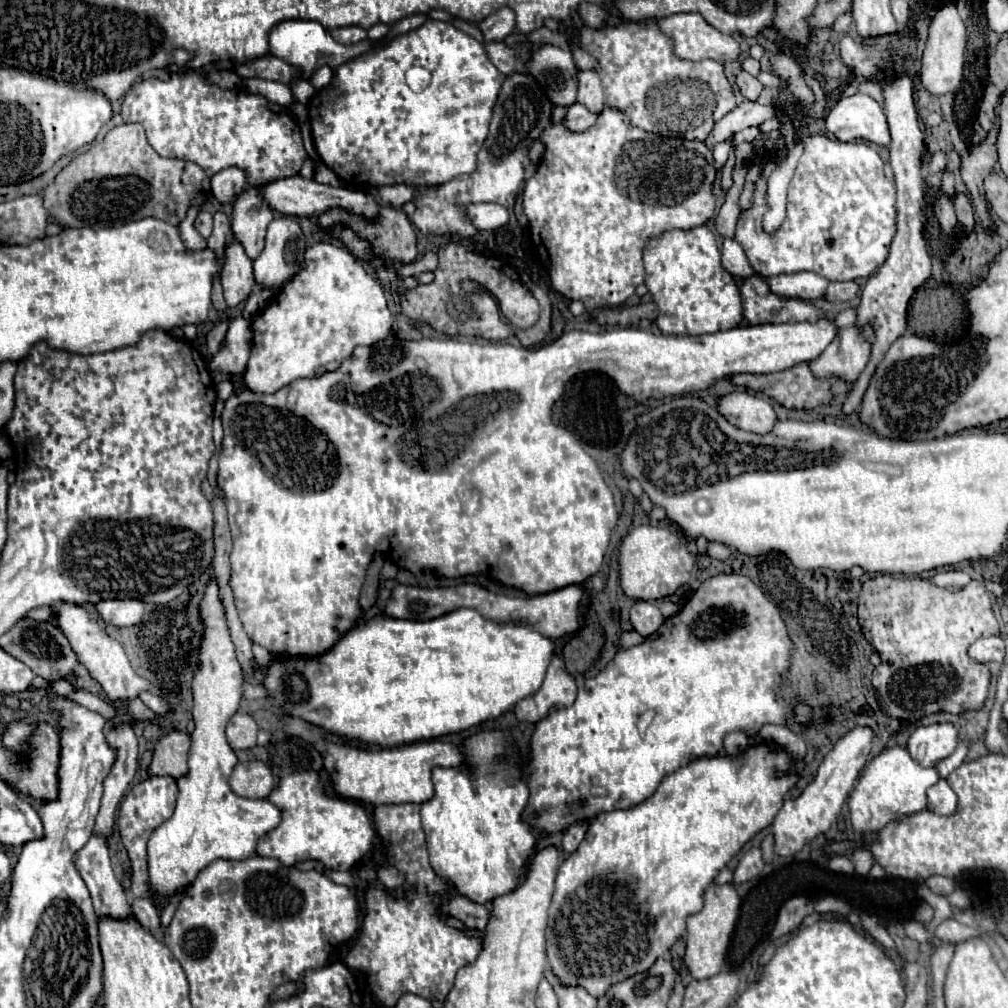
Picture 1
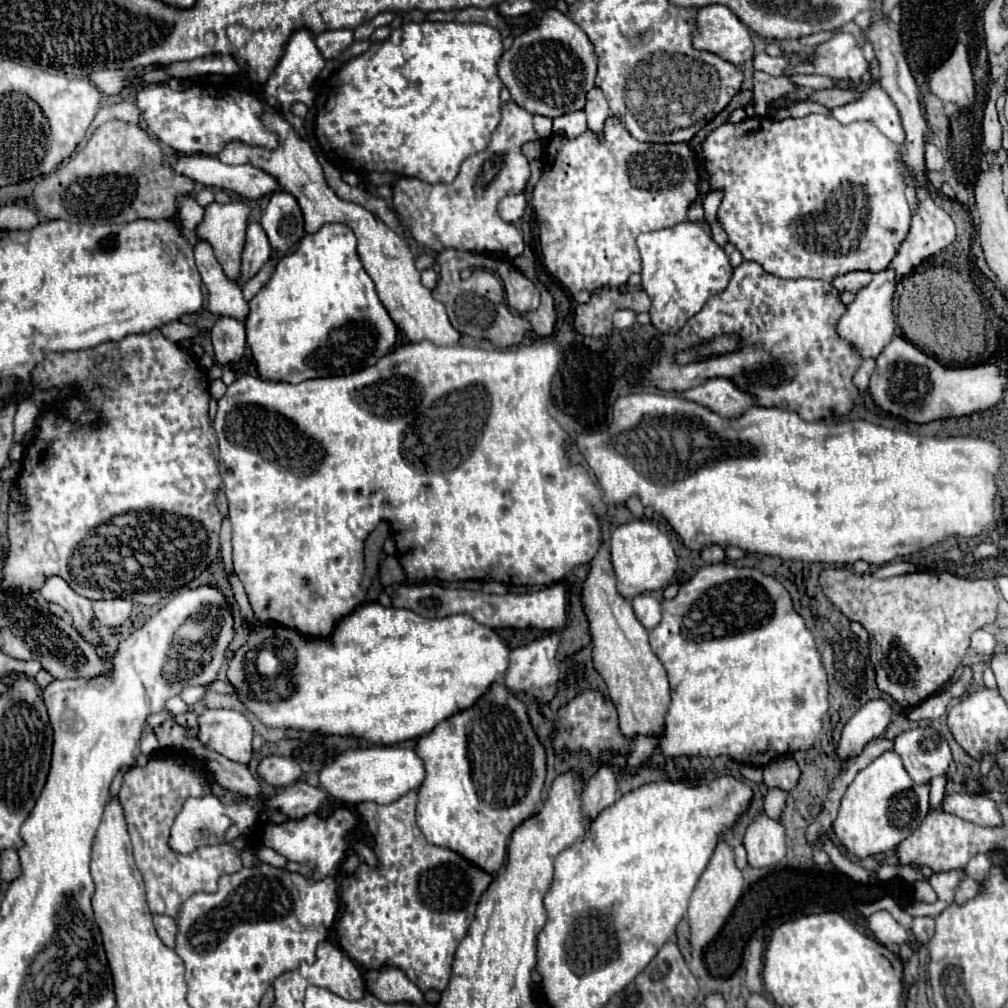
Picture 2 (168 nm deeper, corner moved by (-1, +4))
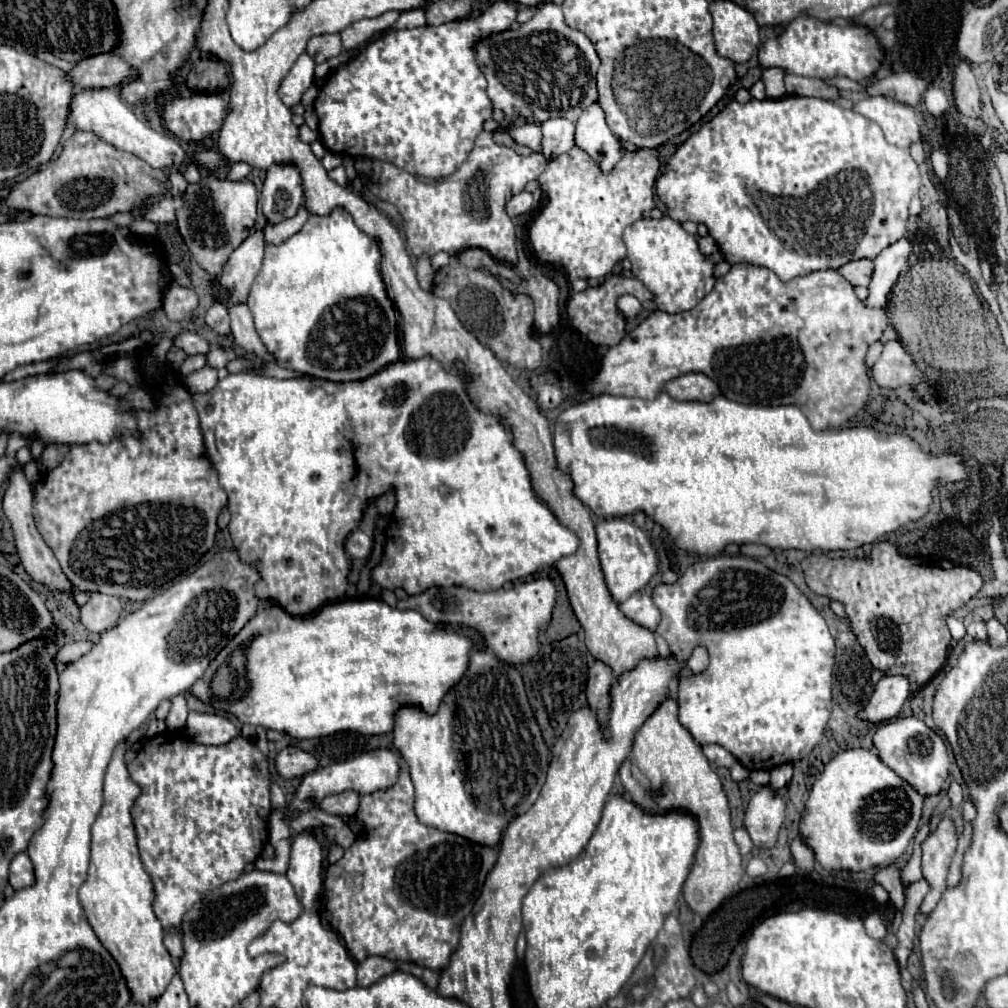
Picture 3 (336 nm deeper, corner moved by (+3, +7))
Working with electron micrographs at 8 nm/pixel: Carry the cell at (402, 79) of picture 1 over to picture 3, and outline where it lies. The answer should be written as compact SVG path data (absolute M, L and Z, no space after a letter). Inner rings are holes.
M496 1L492 3L480 17L476 19L460 19L460 21L450 21L450 23L442 23L438 27L414 27L414 29L400 29L400 31L390 31L386 37L378 39L376 43L368 45L362 53L358 53L356 57L352 57L348 63L340 65L334 73L330 73L330 77L326 79L326 83L320 87L320 93L314 101L314 111L318 115L318 133L320 133L320 141L322 145L336 155L342 157L368 157L368 159L380 159L380 161L388 161L394 163L396 167L412 173L412 175L422 175L428 179L442 179L452 175L470 155L470 151L474 149L474 139L478 137L478 133L482 131L484 121L492 119L492 103L486 95L486 77L482 75L476 59L474 59L474 43L478 43L478 39L486 39L486 35L496 35L502 31L508 31L508 27L514 23L516 19L516 5L510 1Z

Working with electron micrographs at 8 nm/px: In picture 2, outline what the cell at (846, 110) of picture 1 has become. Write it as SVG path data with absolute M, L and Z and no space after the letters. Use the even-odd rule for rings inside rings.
M878 84L868 86L866 94L862 94L862 98L858 102L850 102L846 106L834 108L832 116L838 118L838 122L842 122L842 124L850 124L856 120L872 122L894 144L902 146L906 142L906 134L904 134L904 128L900 122L898 108Z

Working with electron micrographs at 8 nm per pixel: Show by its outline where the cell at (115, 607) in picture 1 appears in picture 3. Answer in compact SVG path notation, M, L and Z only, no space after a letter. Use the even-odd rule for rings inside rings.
M90 593L90 599L80 609L82 611L82 623L92 633L104 633L112 629L122 615L122 603L118 597L102 595L102 593Z

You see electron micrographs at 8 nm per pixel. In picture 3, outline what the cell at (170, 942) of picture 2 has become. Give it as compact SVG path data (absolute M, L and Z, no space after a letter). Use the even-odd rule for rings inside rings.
M176 931L166 933L166 935L164 935L164 945L166 945L166 949L170 951L174 963L178 965L178 963L180 963L180 955L182 955L182 939L180 939L180 935L178 935Z

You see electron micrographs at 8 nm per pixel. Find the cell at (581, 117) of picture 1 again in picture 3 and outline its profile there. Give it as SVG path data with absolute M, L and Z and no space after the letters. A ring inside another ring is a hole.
M548 119L542 123L542 153L546 159L554 159L574 147L576 125L568 119Z

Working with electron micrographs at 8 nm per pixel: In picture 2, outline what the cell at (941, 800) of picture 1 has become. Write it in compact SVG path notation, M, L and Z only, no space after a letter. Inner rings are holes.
M966 792L960 794L952 794L948 798L944 798L942 802L942 810L950 812L954 816L960 816L968 822L974 822L978 826L1002 826L1002 814L996 806L994 800L986 798L986 796L972 796Z

